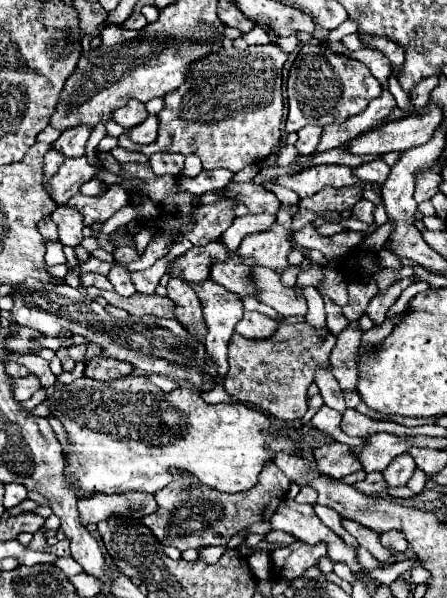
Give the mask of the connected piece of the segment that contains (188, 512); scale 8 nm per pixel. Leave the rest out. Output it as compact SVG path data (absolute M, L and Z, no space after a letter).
M264 463L264 471L256 487L242 493L220 493L220 491L194 491L188 493L186 499L176 499L176 495L166 495L166 487L156 493L158 511L146 515L142 521L152 529L152 533L160 539L162 545L186 549L200 549L206 545L224 545L238 531L250 527L252 523L266 521L278 507L278 503L286 497L290 479L282 469L274 463Z

